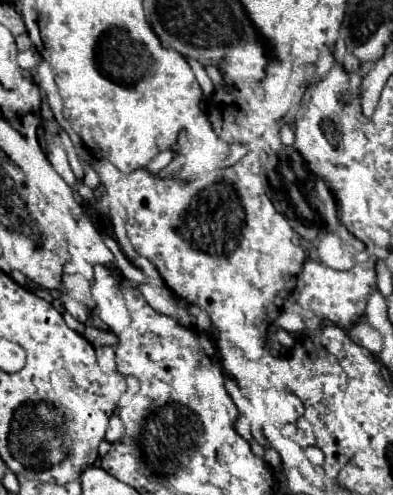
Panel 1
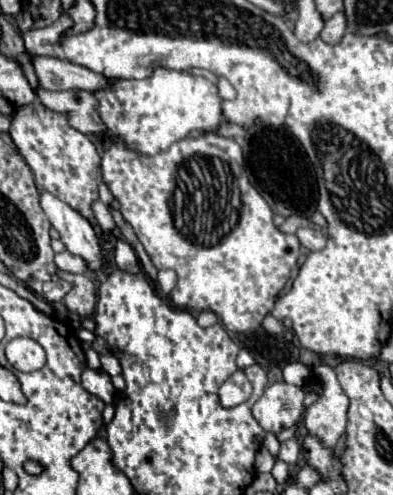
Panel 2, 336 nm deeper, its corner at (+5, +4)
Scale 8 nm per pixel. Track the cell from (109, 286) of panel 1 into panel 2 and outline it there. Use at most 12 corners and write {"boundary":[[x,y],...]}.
{"boundary":[[41,192],[39,204],[65,248],[99,270],[93,226],[69,204]]}

